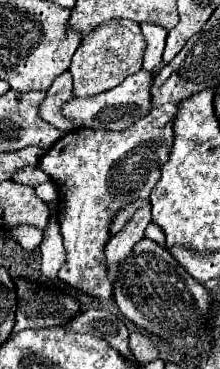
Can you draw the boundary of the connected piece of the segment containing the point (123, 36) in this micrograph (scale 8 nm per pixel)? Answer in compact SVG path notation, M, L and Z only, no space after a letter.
M107 21L93 29L81 41L79 49L71 59L69 73L73 75L73 95L91 97L117 87L125 77L137 73L143 63L145 37L137 23L133 21Z

